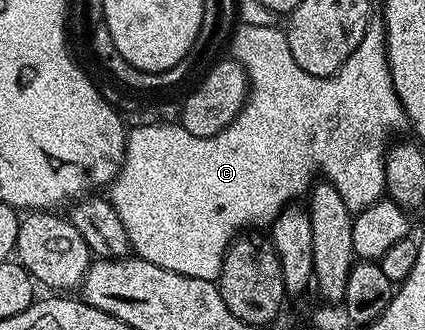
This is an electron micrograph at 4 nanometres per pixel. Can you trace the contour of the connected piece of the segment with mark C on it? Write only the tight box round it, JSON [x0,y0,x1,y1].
[107,22,403,281]

